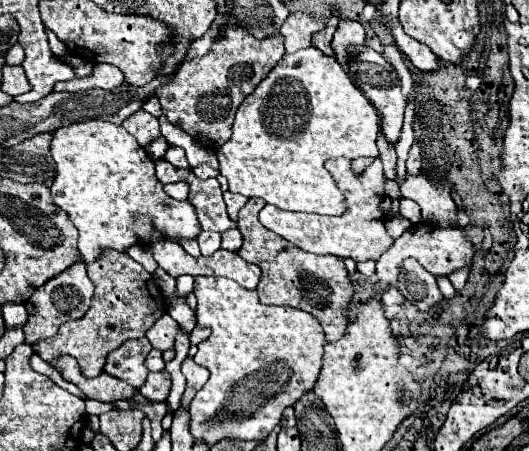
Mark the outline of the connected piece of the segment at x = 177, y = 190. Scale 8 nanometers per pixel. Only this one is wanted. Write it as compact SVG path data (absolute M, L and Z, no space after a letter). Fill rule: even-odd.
M180 181L180 183L168 183L164 185L166 193L170 193L170 197L176 197L176 199L186 199L188 197L188 183Z

